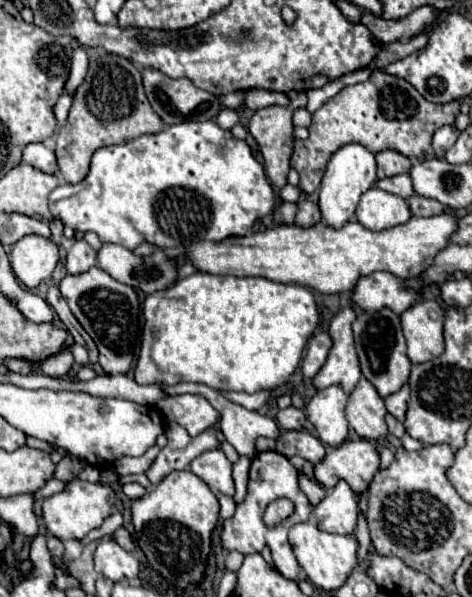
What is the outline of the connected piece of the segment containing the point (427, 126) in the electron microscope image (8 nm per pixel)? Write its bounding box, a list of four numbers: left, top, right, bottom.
[291,70,455,194]

